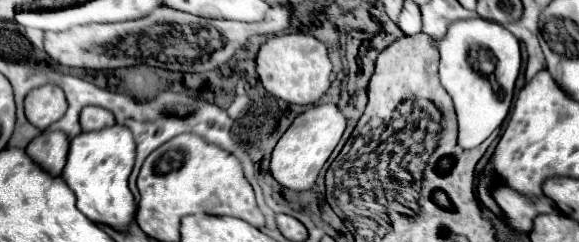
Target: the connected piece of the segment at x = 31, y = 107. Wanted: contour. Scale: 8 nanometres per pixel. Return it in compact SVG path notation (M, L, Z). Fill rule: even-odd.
M48 84L38 90L32 90L26 96L24 110L26 110L26 118L32 126L46 130L50 124L58 122L66 114L68 102L66 102L64 90L60 86Z

